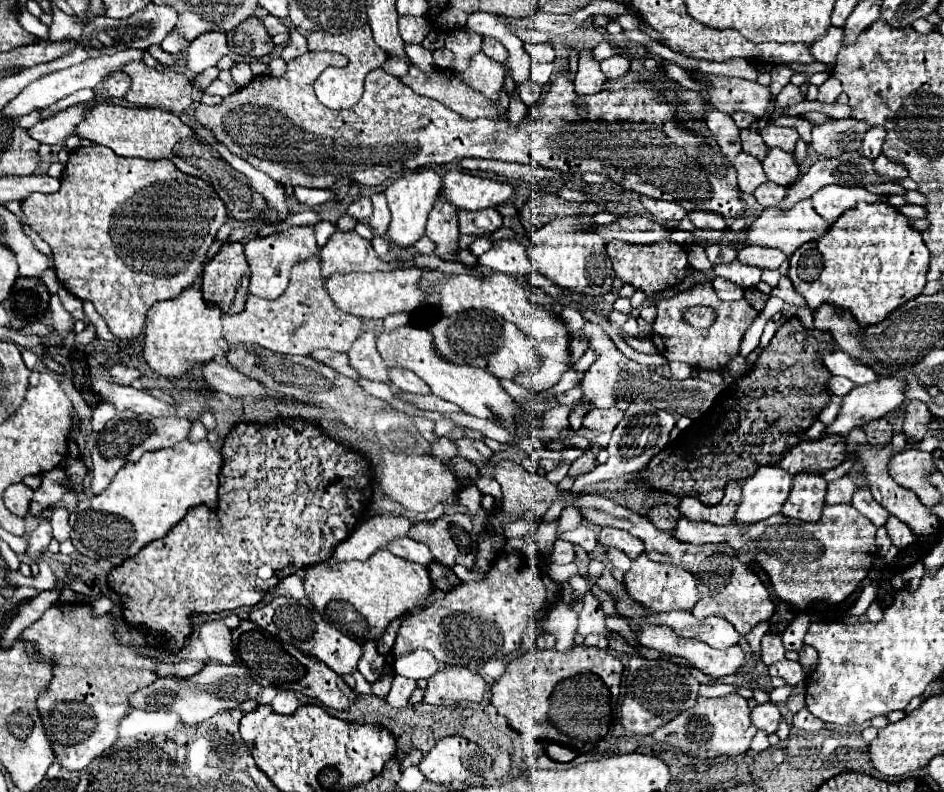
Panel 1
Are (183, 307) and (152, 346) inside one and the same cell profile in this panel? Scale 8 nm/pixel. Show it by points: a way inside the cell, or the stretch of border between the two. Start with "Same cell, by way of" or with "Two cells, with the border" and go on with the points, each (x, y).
Same cell, by way of (176, 328), (152, 336), (149, 344)

